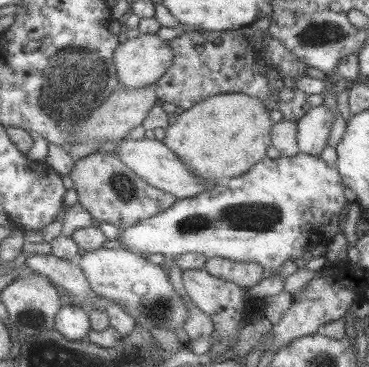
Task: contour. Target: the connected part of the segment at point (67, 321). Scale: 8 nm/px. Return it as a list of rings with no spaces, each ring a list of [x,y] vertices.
[[[65,303],[57,314],[56,329],[73,341],[89,336],[92,329],[88,310],[81,305]]]

